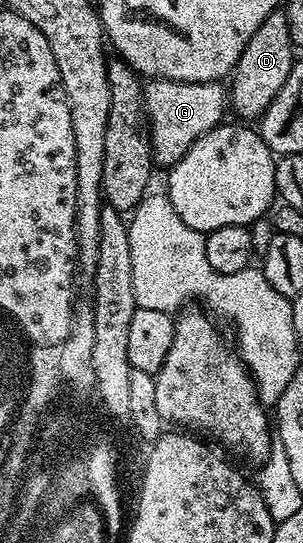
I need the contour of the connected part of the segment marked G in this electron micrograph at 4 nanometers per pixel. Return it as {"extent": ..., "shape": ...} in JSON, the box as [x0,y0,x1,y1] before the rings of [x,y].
{"extent":[141,79,230,167],"shape":[[[149,79],[141,91],[141,103],[147,118],[149,143],[153,146],[153,159],[158,166],[171,167],[207,131],[226,120],[225,109],[230,108],[226,86],[221,81],[187,83],[171,79]]]}

